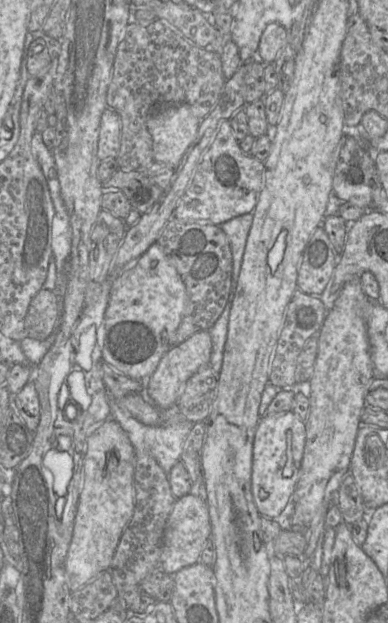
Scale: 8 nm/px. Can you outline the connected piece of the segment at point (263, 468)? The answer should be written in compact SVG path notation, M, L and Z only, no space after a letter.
M293 411L261 417L254 437L252 463L252 495L261 516L275 518L293 501L305 443L305 422Z

